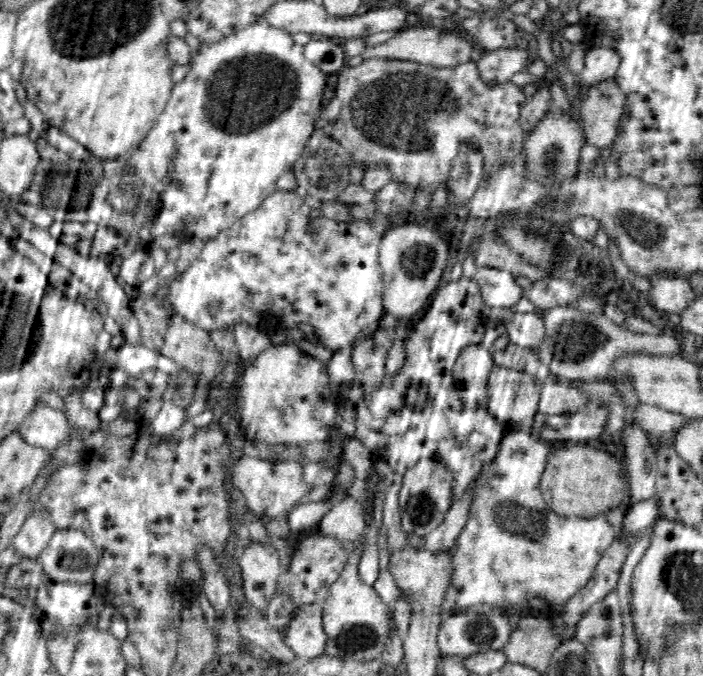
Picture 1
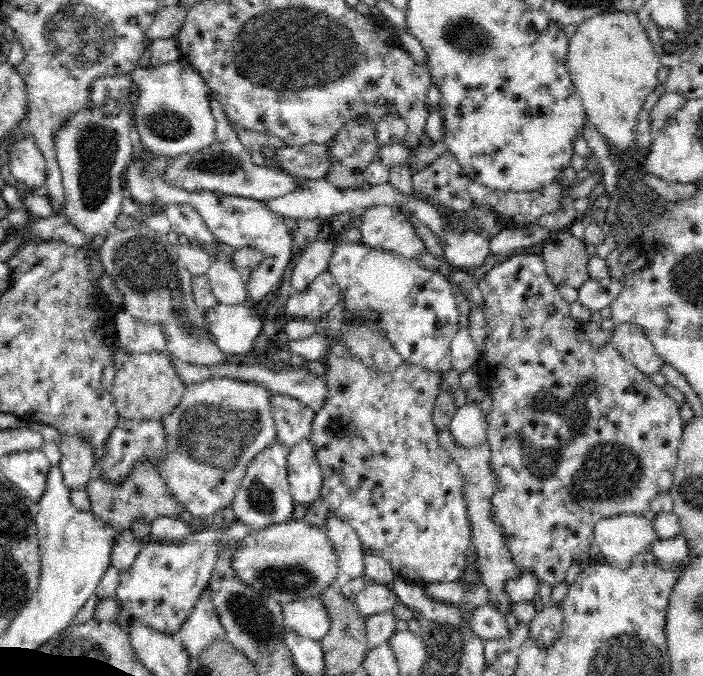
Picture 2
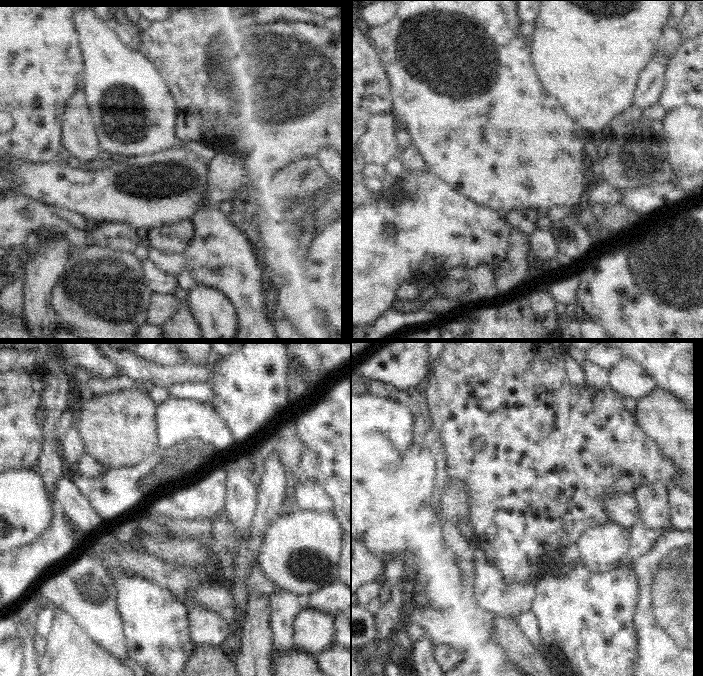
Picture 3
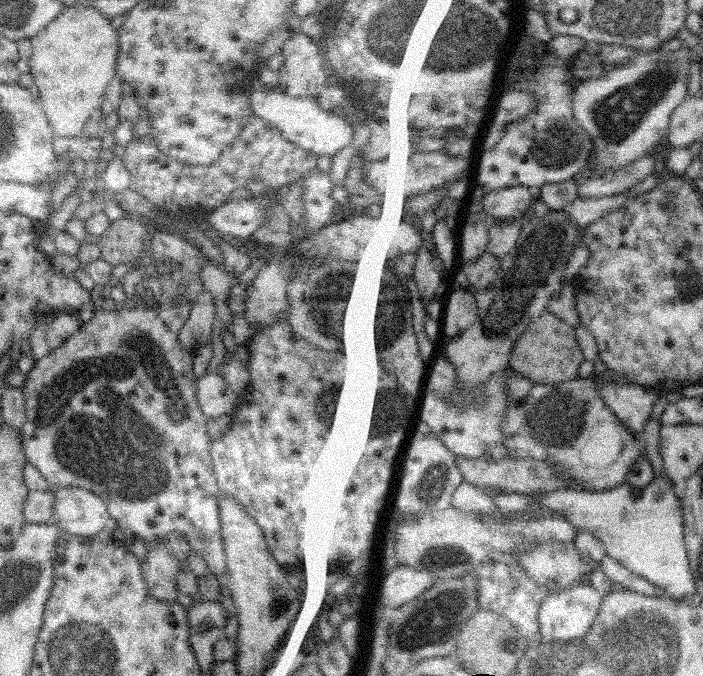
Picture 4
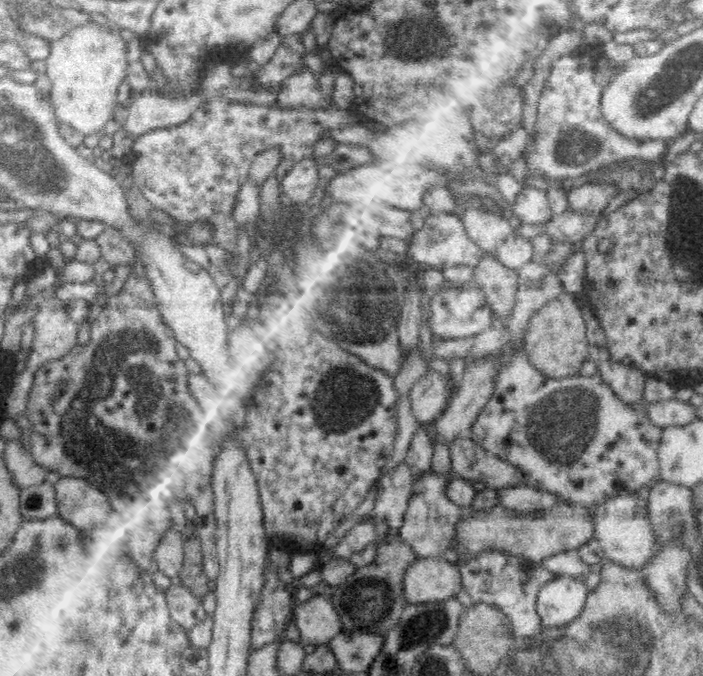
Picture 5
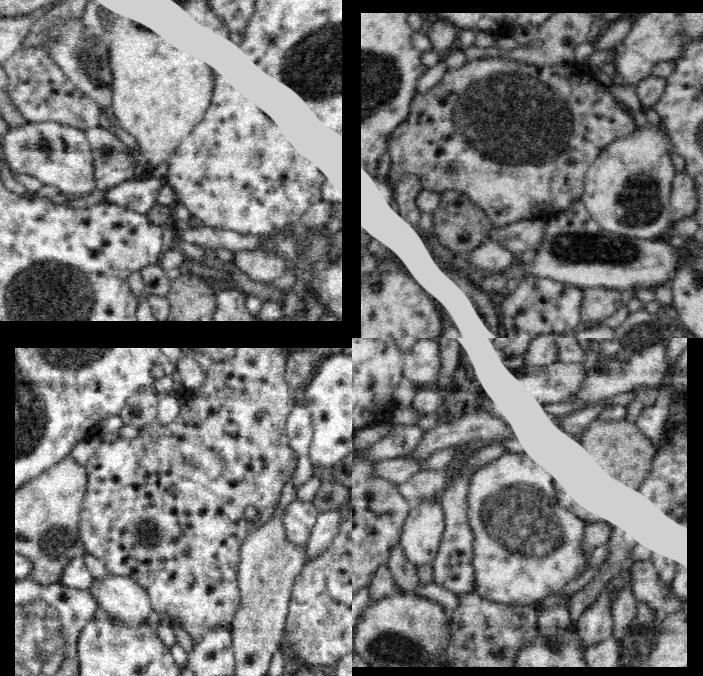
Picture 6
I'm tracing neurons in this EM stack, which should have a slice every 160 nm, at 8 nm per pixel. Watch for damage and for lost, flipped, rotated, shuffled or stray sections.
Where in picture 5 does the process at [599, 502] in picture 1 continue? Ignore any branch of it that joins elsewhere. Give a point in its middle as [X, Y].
[556, 343]

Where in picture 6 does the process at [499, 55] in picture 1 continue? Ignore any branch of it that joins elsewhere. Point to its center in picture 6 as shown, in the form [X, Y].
[656, 35]

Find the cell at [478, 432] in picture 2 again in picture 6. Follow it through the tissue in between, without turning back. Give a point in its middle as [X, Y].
[299, 518]

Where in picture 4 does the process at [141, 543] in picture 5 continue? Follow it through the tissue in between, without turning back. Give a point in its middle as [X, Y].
[160, 567]

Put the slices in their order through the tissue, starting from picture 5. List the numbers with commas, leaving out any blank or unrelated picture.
5, 4, 2, 6, 3, 1

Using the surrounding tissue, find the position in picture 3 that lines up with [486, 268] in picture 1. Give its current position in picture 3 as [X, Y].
[188, 228]

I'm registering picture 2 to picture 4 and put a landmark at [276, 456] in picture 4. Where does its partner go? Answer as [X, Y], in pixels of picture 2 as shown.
[428, 468]

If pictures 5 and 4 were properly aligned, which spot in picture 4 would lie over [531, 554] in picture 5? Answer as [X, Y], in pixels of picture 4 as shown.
[530, 544]

